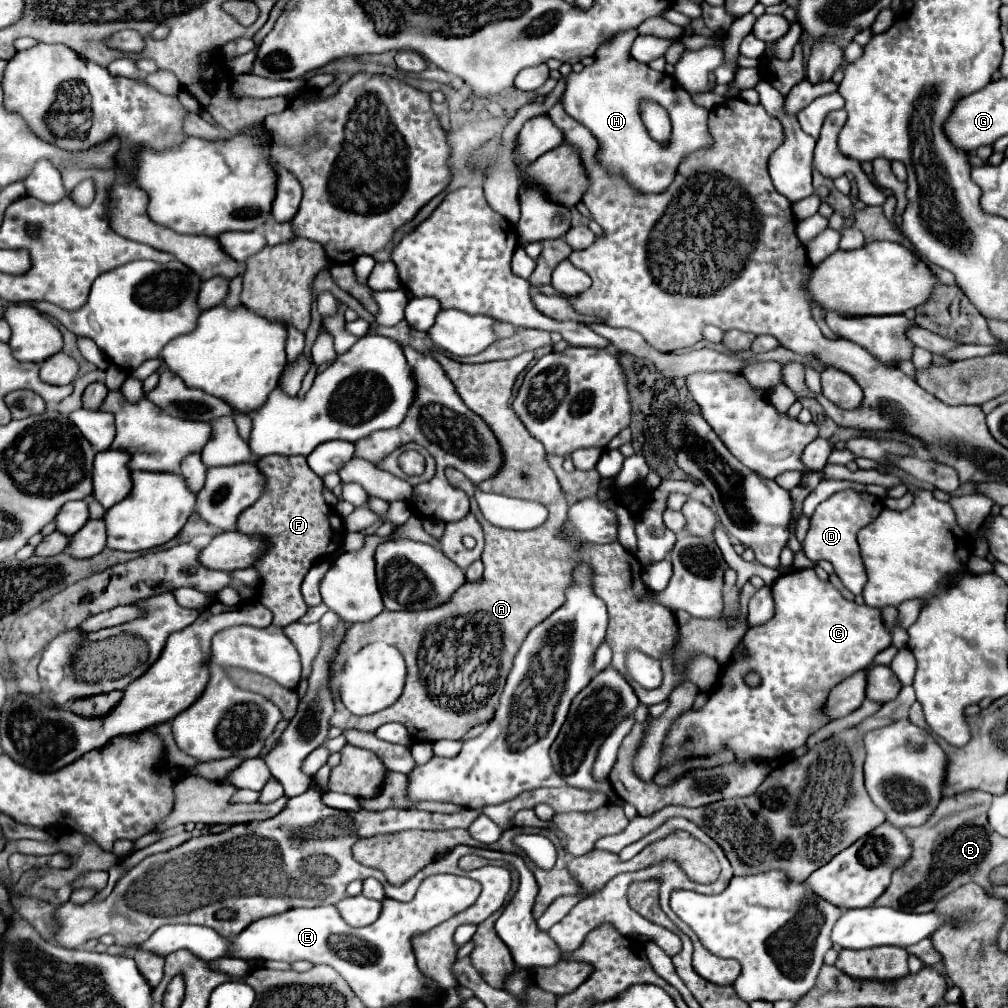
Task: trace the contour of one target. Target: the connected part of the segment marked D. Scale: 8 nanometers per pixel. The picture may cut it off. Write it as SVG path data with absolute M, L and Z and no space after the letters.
M840 490L840 492L832 494L828 500L824 500L814 510L814 514L810 518L810 528L808 528L808 534L806 534L804 542L802 542L804 554L814 562L828 560L834 566L834 570L836 570L838 578L842 580L842 584L852 594L860 594L862 586L866 584L866 572L862 568L862 558L860 558L856 534L858 534L860 528L864 528L866 524L876 520L882 510L884 510L882 498L872 496L868 492Z

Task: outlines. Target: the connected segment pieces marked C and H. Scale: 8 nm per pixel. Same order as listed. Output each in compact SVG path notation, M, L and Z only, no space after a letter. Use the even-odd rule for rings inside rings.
M796 570L794 574L780 576L772 586L772 594L776 602L774 618L748 628L744 640L732 652L732 662L722 672L718 686L708 694L708 702L700 710L686 710L674 720L664 738L658 770L670 768L686 758L708 758L724 750L730 750L740 764L744 760L776 760L794 752L806 744L808 736L828 724L824 716L828 692L856 670L868 668L874 656L892 644L878 608L848 602L830 582L822 582L814 570ZM752 670L762 676L762 684L756 688L744 682L744 676Z
M626 30L600 44L594 64L584 68L580 74L572 72L566 78L566 90L560 102L574 120L584 124L600 140L598 158L606 170L624 176L640 192L662 192L668 184L672 184L680 158L712 144L712 138L708 136L708 110L694 104L690 94L680 88L672 76L666 72L656 72L632 58L630 46L636 36L638 30ZM644 98L662 104L670 114L672 142L666 148L648 136L640 120L638 106Z

